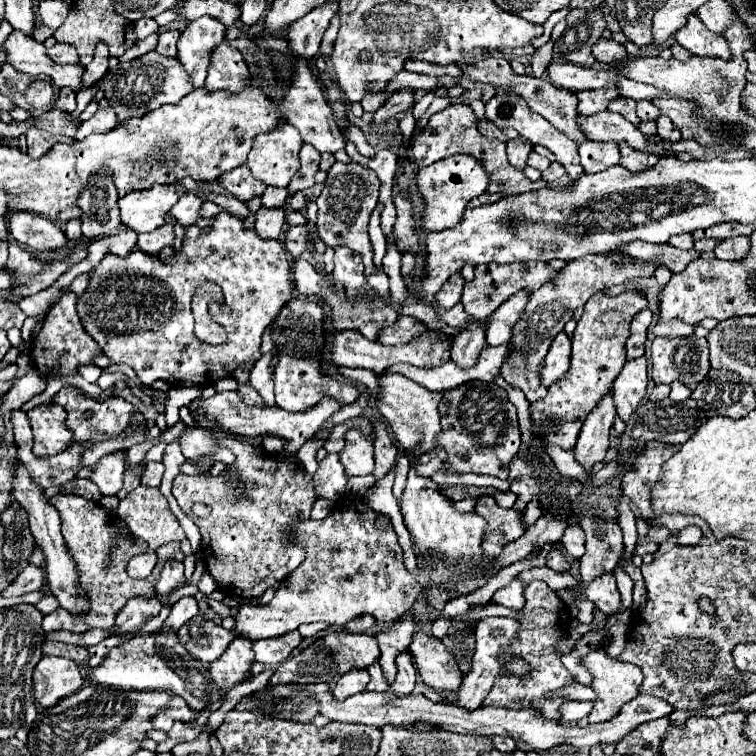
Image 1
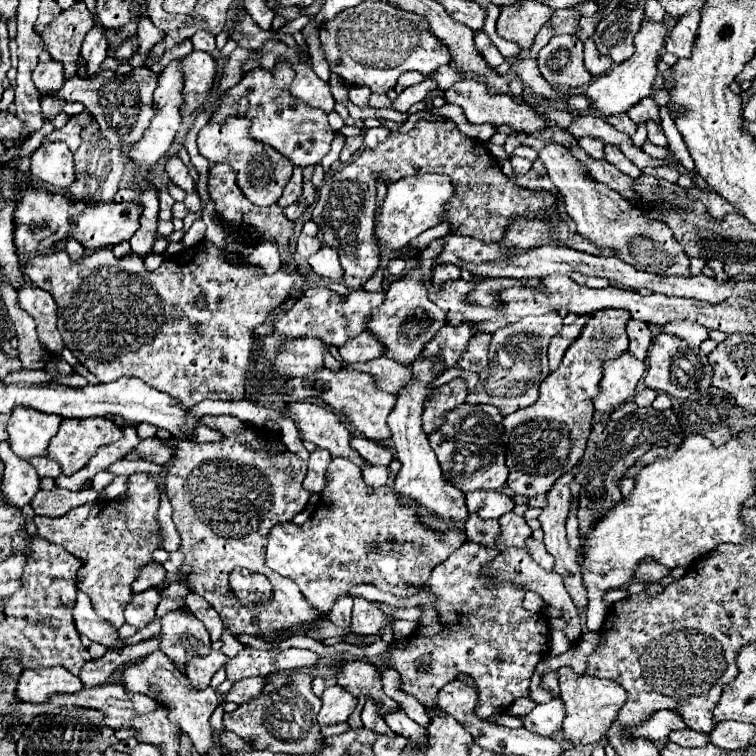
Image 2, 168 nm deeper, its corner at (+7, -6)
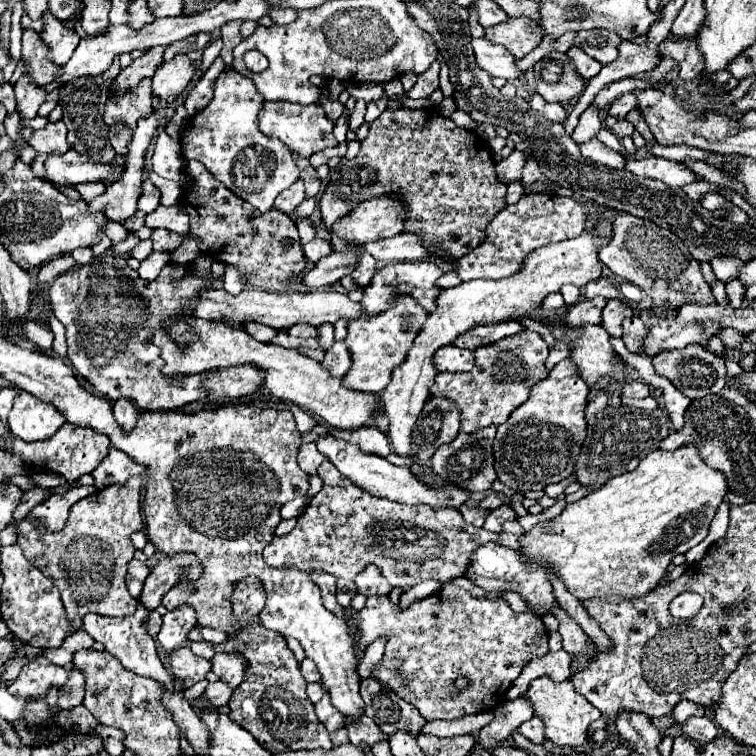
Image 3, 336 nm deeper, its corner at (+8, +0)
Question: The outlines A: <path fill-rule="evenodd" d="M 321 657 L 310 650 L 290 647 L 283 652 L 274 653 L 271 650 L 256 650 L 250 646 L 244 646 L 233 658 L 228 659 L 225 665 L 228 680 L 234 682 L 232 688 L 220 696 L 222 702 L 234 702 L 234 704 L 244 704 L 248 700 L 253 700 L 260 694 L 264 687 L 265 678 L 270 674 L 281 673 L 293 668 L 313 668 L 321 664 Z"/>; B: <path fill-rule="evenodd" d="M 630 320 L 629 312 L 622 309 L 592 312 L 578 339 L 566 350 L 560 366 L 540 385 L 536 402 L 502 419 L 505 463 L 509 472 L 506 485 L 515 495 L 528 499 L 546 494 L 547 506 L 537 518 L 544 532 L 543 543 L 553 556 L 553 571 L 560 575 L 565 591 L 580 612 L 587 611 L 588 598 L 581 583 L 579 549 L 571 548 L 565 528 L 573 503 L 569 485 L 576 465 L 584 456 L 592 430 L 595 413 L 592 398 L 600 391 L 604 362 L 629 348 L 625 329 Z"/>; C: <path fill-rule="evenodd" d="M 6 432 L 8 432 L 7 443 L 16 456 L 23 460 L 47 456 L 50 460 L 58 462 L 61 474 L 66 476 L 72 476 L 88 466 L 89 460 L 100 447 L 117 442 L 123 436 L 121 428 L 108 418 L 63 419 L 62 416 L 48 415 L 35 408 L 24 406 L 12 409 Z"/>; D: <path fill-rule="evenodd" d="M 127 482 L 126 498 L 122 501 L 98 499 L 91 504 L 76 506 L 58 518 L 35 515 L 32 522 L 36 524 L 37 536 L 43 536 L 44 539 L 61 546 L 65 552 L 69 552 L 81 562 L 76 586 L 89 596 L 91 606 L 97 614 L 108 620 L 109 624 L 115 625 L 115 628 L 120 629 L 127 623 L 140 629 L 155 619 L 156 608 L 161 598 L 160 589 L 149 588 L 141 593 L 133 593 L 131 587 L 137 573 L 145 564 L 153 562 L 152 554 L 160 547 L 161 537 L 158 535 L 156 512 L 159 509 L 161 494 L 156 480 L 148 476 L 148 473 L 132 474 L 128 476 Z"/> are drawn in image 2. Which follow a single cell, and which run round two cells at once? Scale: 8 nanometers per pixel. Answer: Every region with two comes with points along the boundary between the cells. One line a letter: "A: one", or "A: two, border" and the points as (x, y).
A: two, border (264, 679), (261, 676), (252, 676), (243, 677), (234, 682)
B: two, border (572, 471), (570, 470), (562, 475), (546, 494)
C: two, border (62, 418), (57, 432), (49, 441), (46, 450), (47, 455)
D: two, border (133, 593), (124, 611), (126, 622)

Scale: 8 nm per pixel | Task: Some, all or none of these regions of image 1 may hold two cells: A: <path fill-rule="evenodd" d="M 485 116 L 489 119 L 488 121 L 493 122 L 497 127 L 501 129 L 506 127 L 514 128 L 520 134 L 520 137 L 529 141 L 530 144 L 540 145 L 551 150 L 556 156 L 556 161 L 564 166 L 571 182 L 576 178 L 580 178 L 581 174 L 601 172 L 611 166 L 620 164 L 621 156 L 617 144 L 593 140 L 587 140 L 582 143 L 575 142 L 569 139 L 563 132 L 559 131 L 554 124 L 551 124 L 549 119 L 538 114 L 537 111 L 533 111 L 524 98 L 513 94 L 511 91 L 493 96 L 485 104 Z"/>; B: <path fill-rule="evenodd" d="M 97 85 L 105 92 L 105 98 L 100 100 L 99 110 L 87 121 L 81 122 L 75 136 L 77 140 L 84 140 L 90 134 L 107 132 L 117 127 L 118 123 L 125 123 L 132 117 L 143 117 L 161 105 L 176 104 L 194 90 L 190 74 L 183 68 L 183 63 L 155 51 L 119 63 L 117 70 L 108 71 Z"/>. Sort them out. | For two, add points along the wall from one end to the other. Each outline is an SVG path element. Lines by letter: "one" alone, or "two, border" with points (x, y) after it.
A: two, border (578, 143), (577, 153), (584, 172)
B: two, border (106, 97), (114, 109), (118, 122)

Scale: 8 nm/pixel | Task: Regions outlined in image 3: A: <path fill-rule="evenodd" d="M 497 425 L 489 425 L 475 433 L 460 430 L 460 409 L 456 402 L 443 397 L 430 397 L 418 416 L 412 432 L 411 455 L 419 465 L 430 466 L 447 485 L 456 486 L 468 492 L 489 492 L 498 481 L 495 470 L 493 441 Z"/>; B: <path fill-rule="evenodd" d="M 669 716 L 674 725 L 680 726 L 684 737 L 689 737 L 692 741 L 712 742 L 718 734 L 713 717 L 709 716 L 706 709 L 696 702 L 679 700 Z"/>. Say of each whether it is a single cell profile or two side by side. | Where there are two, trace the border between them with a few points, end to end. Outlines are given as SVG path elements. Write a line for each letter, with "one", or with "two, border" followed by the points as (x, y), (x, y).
A: two, border (460, 430), (452, 439), (443, 443), (430, 456), (430, 465)
B: two, border (706, 714), (689, 717), (679, 725)

